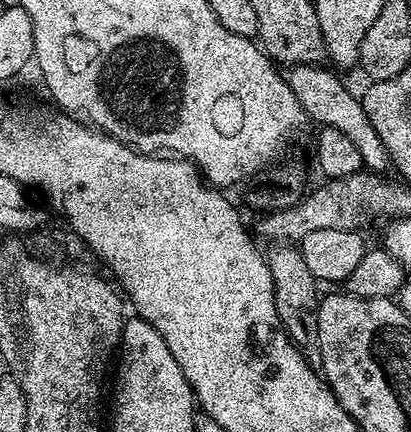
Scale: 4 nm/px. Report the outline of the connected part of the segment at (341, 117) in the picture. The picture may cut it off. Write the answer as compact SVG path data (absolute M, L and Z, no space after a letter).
M320 64L290 66L287 69L288 72L285 71L284 77L292 88L296 100L300 100L302 111L306 113L307 119L311 123L318 122L319 127L331 126L336 128L336 132L344 132L344 136L348 136L348 140L352 140L352 144L356 144L356 148L360 148L363 167L367 171L385 175L391 169L390 157L380 136L376 136L376 128L372 128L372 122L368 120L368 116L364 112L359 95L357 93L354 95L337 78L337 76L339 77L337 73L334 75L323 68L324 66Z

